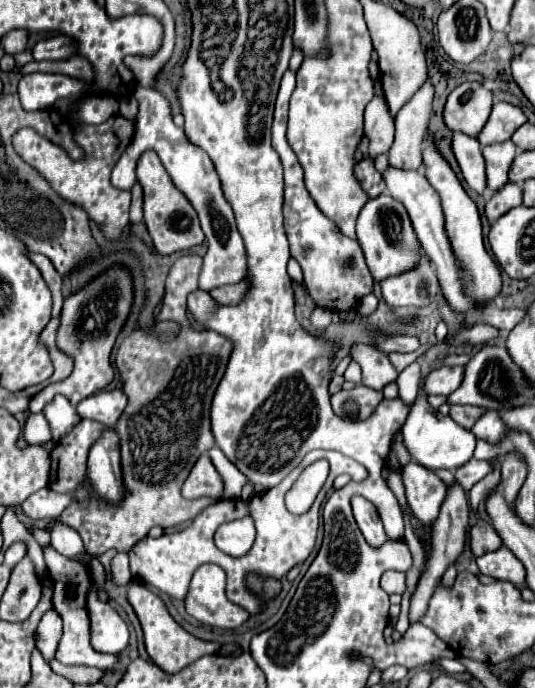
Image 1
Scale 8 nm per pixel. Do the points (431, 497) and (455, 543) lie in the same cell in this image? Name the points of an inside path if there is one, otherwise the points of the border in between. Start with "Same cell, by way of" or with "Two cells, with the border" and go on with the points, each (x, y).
Two cells, with the border (429, 532), (430, 528), (433, 526), (433, 523), (437, 520), (437, 517), (439, 516), (442, 502), (445, 501), (446, 494), (448, 493), (449, 488)

